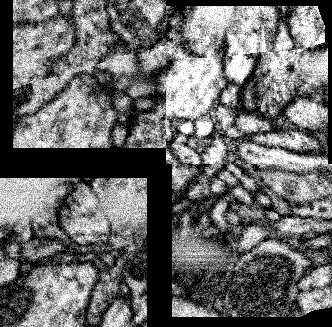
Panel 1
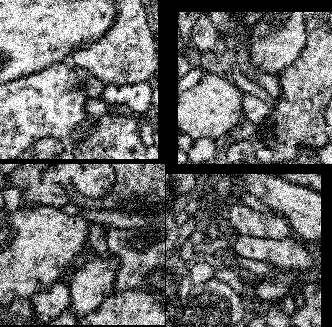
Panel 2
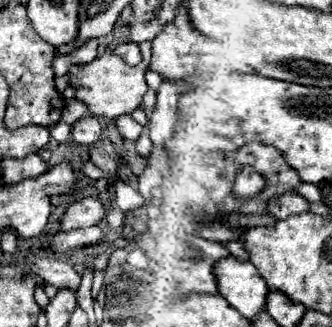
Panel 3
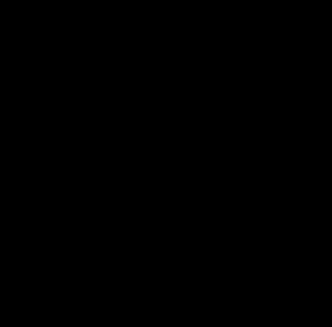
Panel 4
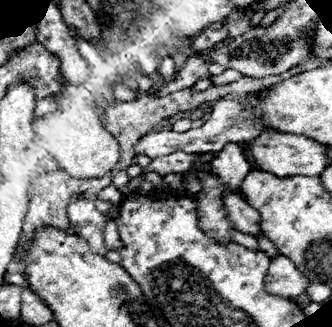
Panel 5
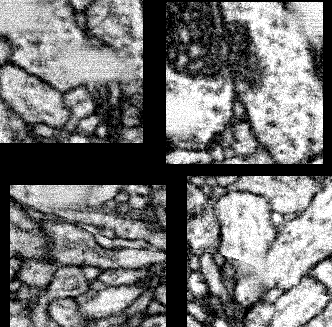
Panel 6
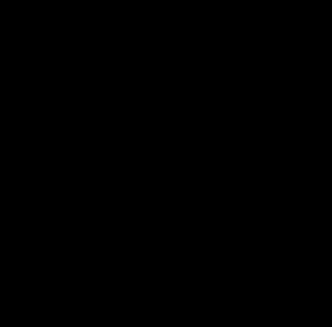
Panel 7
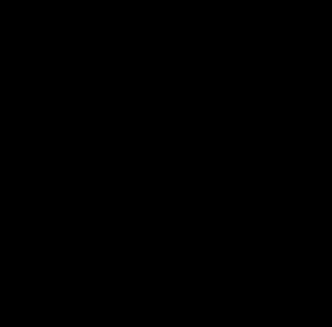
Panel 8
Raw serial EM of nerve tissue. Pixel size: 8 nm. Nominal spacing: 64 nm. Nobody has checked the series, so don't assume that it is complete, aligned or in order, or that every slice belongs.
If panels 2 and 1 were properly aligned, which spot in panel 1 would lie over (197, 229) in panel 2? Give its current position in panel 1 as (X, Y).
(236, 190)

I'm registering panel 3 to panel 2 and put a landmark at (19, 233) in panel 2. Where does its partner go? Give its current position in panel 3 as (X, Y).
(324, 246)

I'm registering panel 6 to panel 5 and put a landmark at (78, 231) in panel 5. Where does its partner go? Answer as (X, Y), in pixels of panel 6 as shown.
(257, 136)

